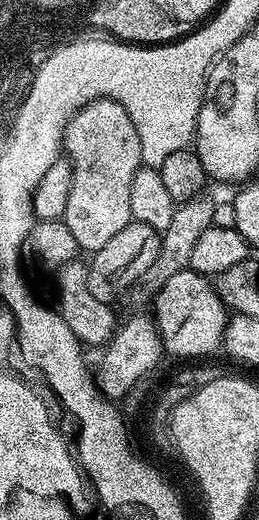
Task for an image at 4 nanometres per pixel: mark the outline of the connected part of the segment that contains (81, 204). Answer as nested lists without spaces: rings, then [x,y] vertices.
[[[109,98],[94,99],[64,126],[62,150],[71,163],[72,179],[63,222],[81,251],[94,252],[102,248],[116,233],[122,232],[126,224],[133,222],[130,184],[142,165],[136,126],[126,108]]]

